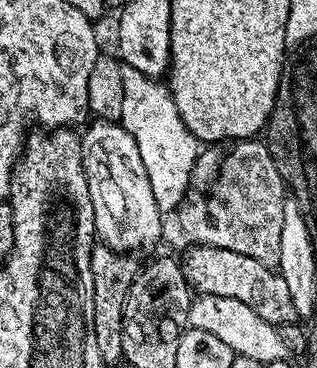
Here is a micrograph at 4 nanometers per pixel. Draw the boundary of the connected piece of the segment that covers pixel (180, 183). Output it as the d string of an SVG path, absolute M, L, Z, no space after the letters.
M122 67L122 114L119 123L138 142L138 154L142 154L146 174L150 174L150 184L161 213L175 213L185 203L184 191L191 180L200 190L211 187L216 180L223 160L223 149L209 145L202 149L204 151L196 159L197 138L186 130L186 122L182 122L178 106L174 106L167 83L142 74L142 70Z

